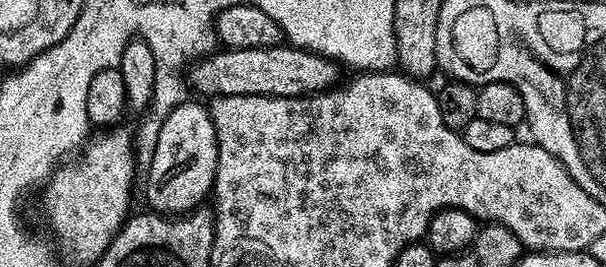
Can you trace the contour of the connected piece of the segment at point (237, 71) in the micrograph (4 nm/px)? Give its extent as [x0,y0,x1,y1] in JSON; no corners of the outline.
[188,44,339,98]

